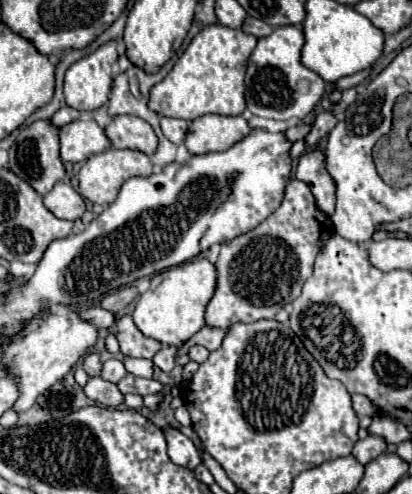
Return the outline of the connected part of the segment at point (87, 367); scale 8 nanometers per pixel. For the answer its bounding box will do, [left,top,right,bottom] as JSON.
[84,351,102,377]

